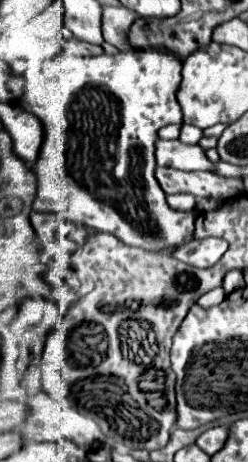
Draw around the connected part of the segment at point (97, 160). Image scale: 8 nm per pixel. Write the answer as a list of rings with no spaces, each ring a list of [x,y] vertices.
[[[130,49],[118,51],[116,55],[102,53],[98,57],[74,57],[60,53],[50,59],[44,77],[26,77],[18,105],[38,117],[46,129],[46,139],[42,143],[38,163],[34,165],[38,191],[32,207],[36,211],[58,213],[66,221],[110,233],[130,247],[154,253],[170,249],[170,255],[182,263],[196,267],[212,267],[218,263],[218,259],[226,253],[228,243],[216,237],[194,237],[196,211],[192,211],[190,217],[182,217],[180,211],[174,211],[166,203],[166,195],[154,177],[154,141],[158,137],[158,129],[170,123],[182,123],[182,111],[176,101],[180,71],[182,61],[170,53],[158,53],[156,49]]]

